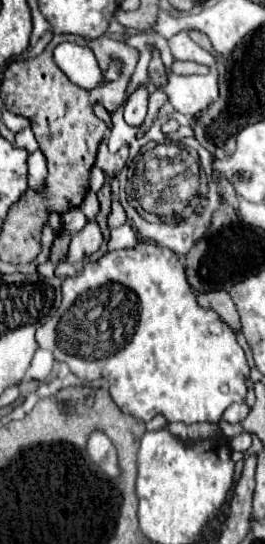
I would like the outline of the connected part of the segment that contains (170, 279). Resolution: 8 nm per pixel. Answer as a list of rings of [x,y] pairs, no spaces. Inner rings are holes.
[[[139,243],[135,249],[105,253],[99,261],[89,263],[81,275],[67,277],[55,321],[47,321],[37,329],[37,343],[53,351],[55,359],[67,363],[79,379],[105,379],[117,407],[141,421],[163,415],[169,423],[217,423],[229,405],[245,403],[249,379],[245,351],[237,343],[233,329],[215,311],[197,303],[183,263],[167,247]]]

